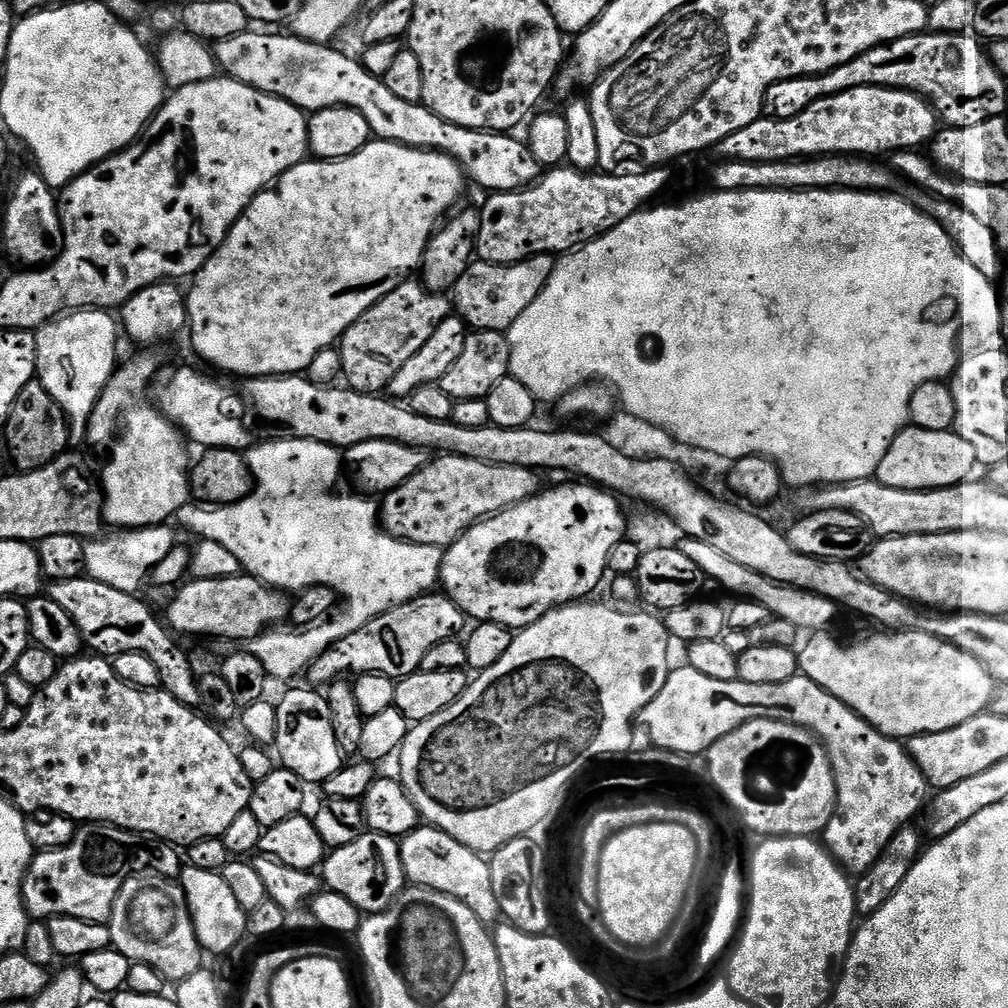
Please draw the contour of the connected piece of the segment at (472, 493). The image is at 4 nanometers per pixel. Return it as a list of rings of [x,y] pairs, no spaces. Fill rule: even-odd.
[[[440,454],[429,462],[424,469],[414,478],[406,478],[402,486],[398,486],[393,492],[387,493],[380,504],[380,522],[385,532],[399,540],[408,540],[411,544],[422,546],[434,546],[446,550],[466,530],[470,530],[479,520],[487,520],[488,517],[498,512],[505,512],[507,508],[513,508],[523,500],[530,499],[541,491],[539,475],[533,469],[519,468],[518,466],[492,465],[474,458],[466,458],[451,454]]]

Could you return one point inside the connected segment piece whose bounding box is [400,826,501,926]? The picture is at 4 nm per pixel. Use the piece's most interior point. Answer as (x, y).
(431, 859)

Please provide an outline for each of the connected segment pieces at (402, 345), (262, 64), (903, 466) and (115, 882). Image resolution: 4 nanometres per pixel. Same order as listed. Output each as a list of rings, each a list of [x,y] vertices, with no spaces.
[[[409,278],[398,285],[386,298],[374,302],[354,326],[344,331],[338,341],[342,358],[342,373],[349,379],[350,389],[364,393],[380,394],[402,370],[405,362],[422,346],[426,346],[430,334],[442,326],[444,319],[453,311],[454,304],[447,295],[425,288],[419,279]]]
[[[249,30],[242,34],[234,34],[234,38],[222,38],[215,41],[214,55],[219,71],[227,79],[237,80],[246,86],[254,86],[254,90],[265,92],[271,96],[282,98],[294,106],[298,106],[306,114],[326,110],[327,108],[353,108],[370,122],[370,130],[377,140],[392,140],[402,146],[411,148],[429,148],[431,152],[444,152],[452,156],[464,169],[467,179],[472,180],[480,188],[488,188],[489,193],[494,192],[518,192],[522,188],[531,188],[546,169],[543,164],[534,158],[530,146],[516,134],[505,134],[503,132],[489,132],[487,130],[474,130],[454,126],[454,122],[446,122],[446,118],[438,118],[424,103],[415,104],[405,102],[398,98],[386,87],[383,78],[370,74],[359,59],[347,56],[339,52],[332,44],[319,44],[303,40],[301,36],[287,34],[283,36],[280,30]]]
[[[909,426],[890,442],[890,450],[886,450],[886,458],[882,458],[875,479],[894,490],[934,490],[963,484],[977,468],[974,449],[956,431],[939,432]]]
[[[85,823],[76,833],[72,843],[61,848],[40,850],[32,857],[32,864],[28,867],[28,874],[24,878],[24,907],[29,917],[36,916],[41,922],[54,916],[69,916],[82,918],[86,922],[108,924],[112,919],[112,907],[116,896],[120,892],[126,879],[124,864],[120,860],[129,860],[137,864],[137,869],[151,870],[155,875],[176,878],[182,872],[182,856],[173,845],[165,840],[158,840],[155,836],[141,836],[139,832],[129,832],[127,828],[113,828],[110,824]]]

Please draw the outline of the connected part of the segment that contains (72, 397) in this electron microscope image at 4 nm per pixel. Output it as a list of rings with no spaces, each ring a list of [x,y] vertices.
[[[85,308],[83,310],[73,310],[65,315],[58,316],[51,320],[48,324],[43,324],[36,332],[36,374],[42,386],[46,386],[46,390],[50,394],[50,398],[54,398],[54,402],[58,402],[58,406],[62,406],[64,415],[70,421],[70,432],[73,437],[83,437],[88,431],[88,419],[92,416],[94,406],[98,402],[98,398],[104,393],[104,388],[110,382],[112,373],[118,367],[118,359],[116,360],[116,328],[118,332],[118,320],[116,320],[111,311],[101,310],[99,308]]]

